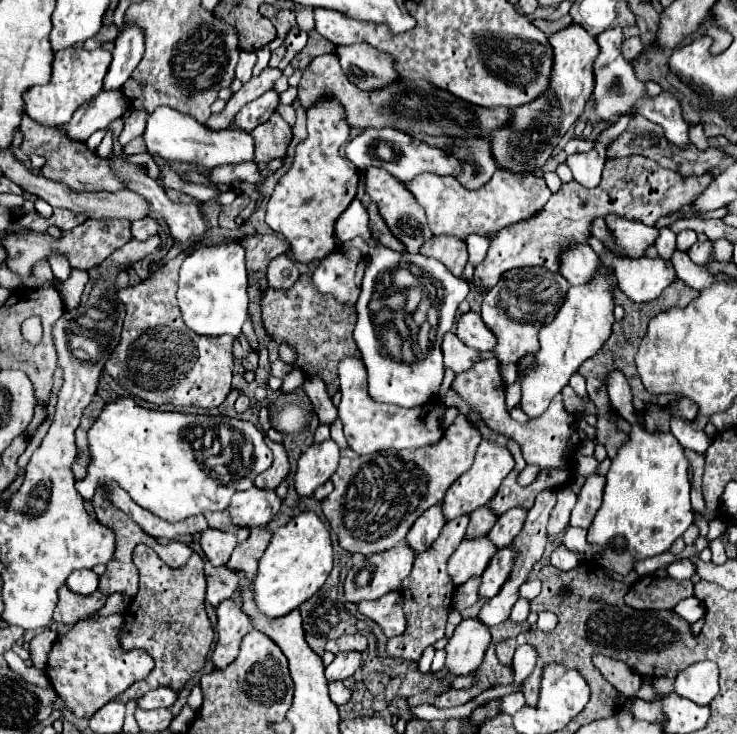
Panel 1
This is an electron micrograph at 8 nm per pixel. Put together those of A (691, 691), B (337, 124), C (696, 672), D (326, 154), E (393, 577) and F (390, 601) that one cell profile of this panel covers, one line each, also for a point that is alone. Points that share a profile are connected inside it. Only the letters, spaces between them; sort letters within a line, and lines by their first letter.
A C
B D
E
F

